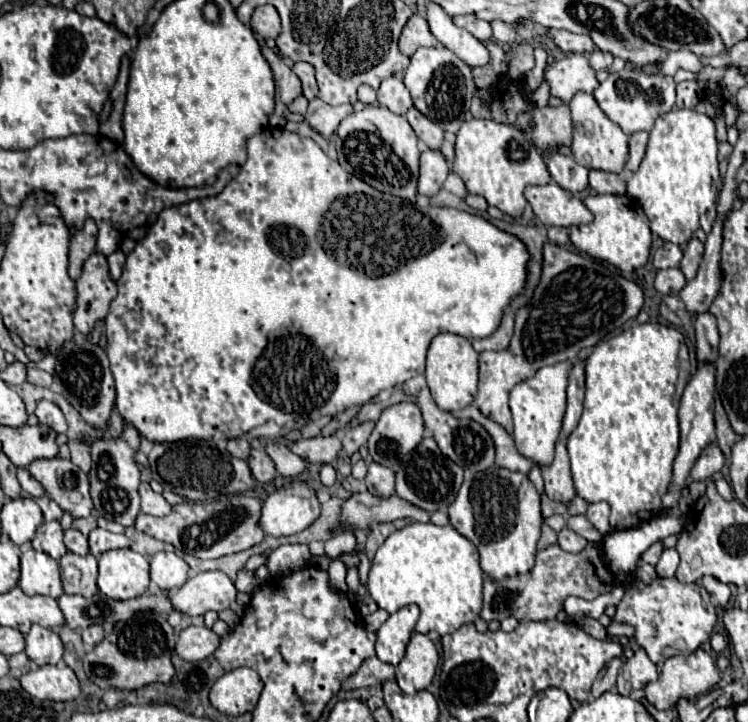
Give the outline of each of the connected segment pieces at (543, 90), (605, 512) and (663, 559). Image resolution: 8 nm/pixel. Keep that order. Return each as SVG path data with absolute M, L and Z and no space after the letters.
M544 81L539 88L533 92L532 99L537 107L544 107L548 104L550 96L550 87L548 83Z
M601 501L601 503L591 503L585 515L587 515L587 519L589 519L601 533L611 531L611 527L609 527L609 505L607 505L605 501Z
M675 549L664 551L659 559L659 565L663 567L663 569L655 567L659 577L673 577L675 571L677 571L677 565L679 565L679 555L677 555L677 551L675 551Z

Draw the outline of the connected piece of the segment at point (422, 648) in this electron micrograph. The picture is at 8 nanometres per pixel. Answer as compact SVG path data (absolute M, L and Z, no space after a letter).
M413 633L403 661L395 667L397 683L403 693L417 693L427 689L435 677L439 653L427 635Z

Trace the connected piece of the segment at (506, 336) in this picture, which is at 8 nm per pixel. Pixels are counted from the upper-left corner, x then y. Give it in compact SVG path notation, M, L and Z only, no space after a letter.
M507 311L505 317L501 319L499 329L493 335L489 335L487 339L473 341L473 347L475 347L477 353L481 353L481 351L501 351L501 349L507 349L511 337L513 337L513 313Z

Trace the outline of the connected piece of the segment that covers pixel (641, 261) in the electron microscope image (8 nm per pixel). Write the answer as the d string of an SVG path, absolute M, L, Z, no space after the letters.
M589 195L585 199L587 209L595 215L595 219L589 225L579 225L569 229L571 243L601 261L607 261L615 265L621 271L635 271L643 267L649 259L651 249L651 231L649 231L649 219L641 211L639 203L627 195Z

